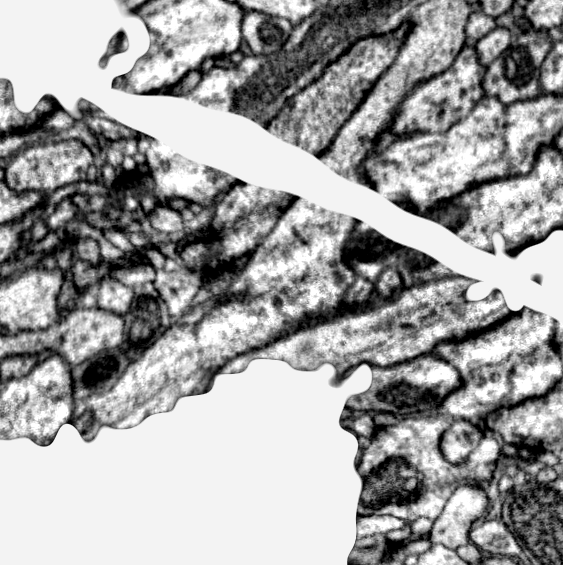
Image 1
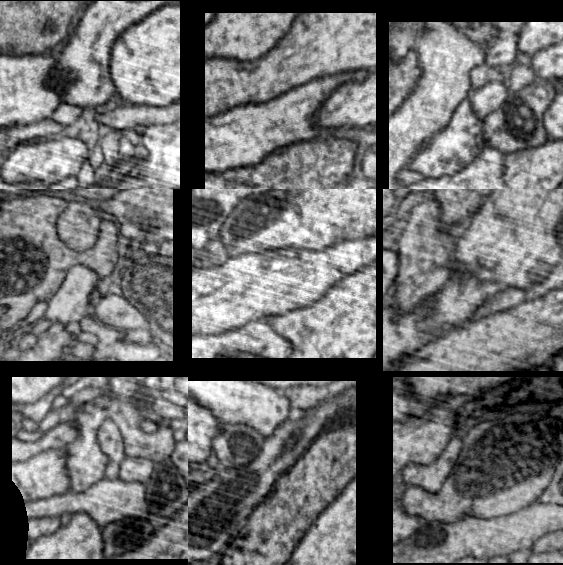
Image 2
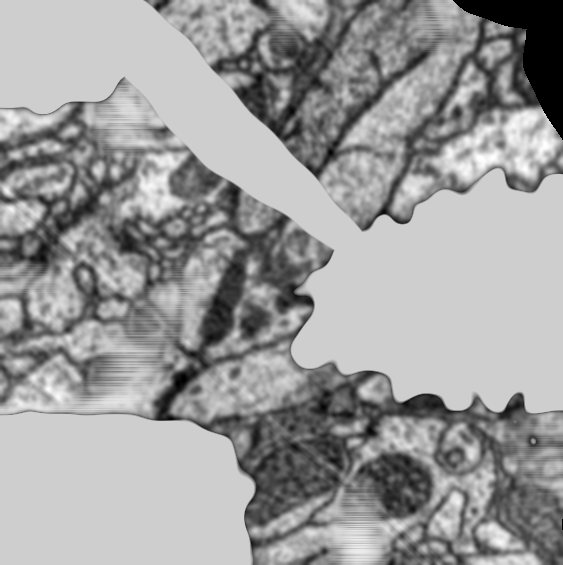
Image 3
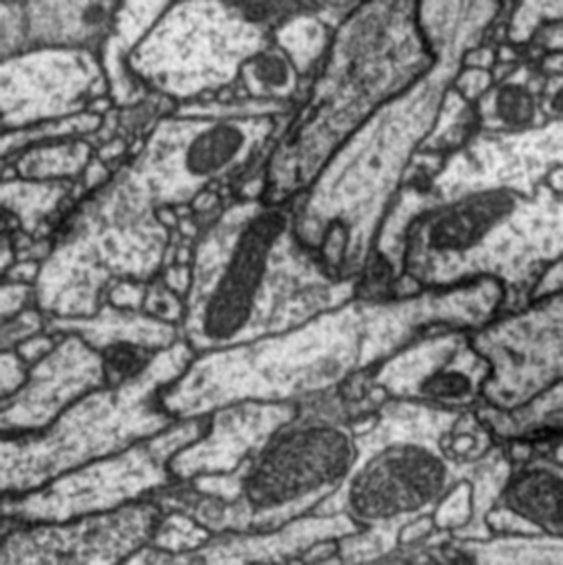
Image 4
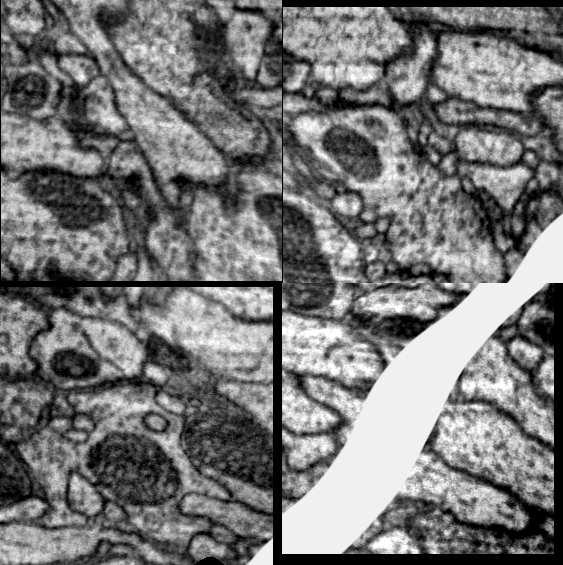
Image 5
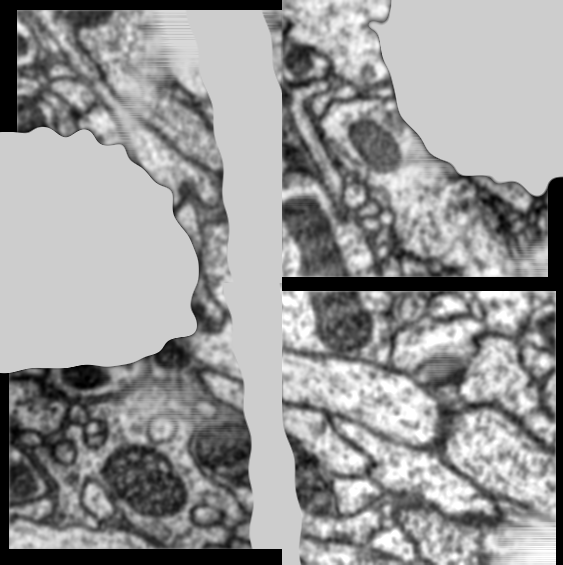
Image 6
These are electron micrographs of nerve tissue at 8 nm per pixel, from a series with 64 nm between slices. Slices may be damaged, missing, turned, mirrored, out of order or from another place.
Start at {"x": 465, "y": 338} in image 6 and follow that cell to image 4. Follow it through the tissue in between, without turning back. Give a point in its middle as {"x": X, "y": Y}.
{"x": 111, "y": 326}

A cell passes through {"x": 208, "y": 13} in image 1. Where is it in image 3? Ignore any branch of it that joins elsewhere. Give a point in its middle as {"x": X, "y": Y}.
{"x": 215, "y": 17}

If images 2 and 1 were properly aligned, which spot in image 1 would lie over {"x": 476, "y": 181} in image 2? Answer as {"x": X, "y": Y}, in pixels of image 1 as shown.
{"x": 474, "y": 137}

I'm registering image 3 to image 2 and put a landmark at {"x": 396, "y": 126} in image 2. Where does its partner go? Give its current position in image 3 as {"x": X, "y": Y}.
{"x": 397, "y": 86}

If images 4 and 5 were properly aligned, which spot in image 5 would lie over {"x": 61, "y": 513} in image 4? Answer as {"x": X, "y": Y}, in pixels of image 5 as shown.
{"x": 515, "y": 526}

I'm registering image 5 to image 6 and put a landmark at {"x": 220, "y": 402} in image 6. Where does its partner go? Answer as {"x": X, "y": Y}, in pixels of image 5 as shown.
{"x": 213, "y": 399}

